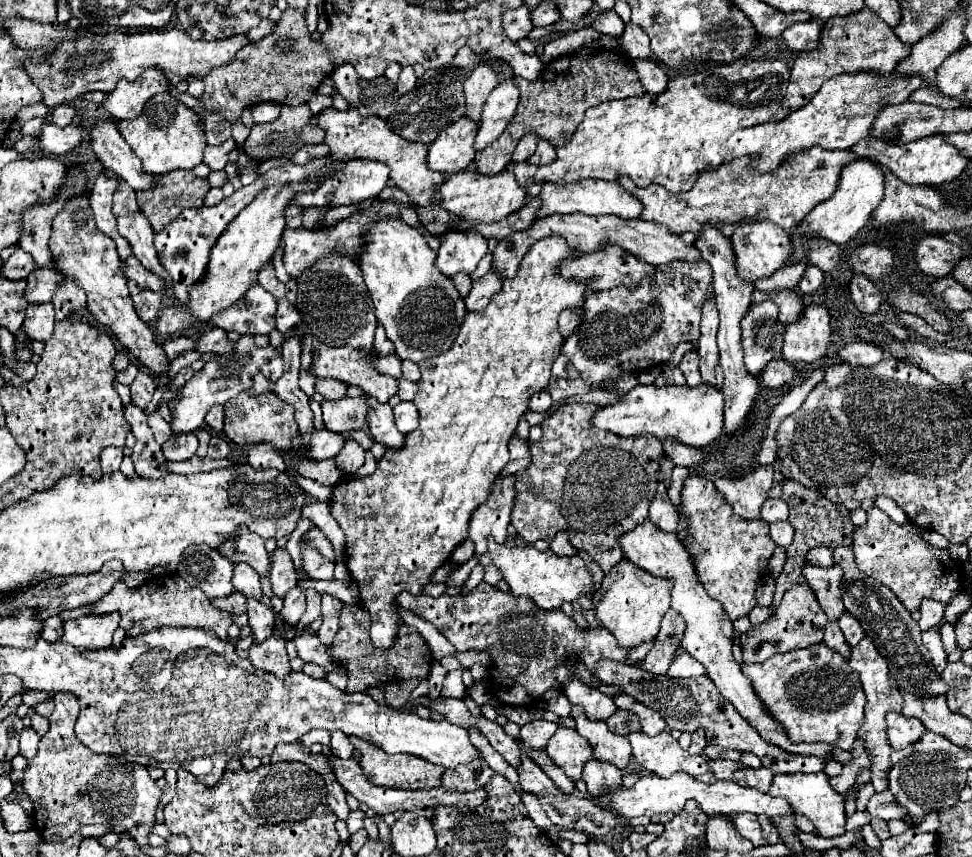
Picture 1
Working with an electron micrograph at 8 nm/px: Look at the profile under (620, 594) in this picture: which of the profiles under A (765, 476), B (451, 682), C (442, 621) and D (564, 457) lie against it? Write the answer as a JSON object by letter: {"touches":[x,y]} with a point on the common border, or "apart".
{"A":"apart","B":"apart","C":{"touches":[614,638]},"D":{"touches":[615,566]}}

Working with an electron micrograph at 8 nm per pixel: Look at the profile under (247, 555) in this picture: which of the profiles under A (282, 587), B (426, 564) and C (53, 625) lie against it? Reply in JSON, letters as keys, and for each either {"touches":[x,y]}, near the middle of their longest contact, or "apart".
{"A":{"touches":[270,583]},"B":"apart","C":"apart"}

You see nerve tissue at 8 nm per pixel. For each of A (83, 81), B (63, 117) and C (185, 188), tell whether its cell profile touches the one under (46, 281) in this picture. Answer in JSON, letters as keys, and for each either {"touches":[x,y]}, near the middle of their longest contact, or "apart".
{"A":"apart","B":"apart","C":"apart"}

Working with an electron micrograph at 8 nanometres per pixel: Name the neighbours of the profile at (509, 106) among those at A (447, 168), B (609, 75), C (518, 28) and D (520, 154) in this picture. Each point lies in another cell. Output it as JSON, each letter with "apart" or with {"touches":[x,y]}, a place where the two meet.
{"A":{"touches":[474,138]},"B":{"touches":[509,120]},"C":"apart","D":"apart"}

